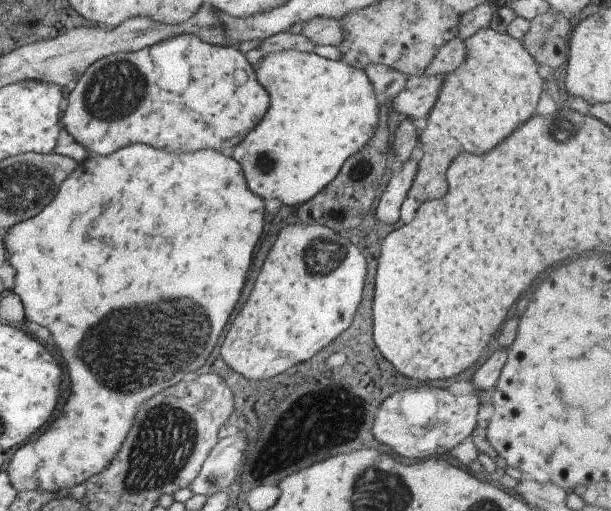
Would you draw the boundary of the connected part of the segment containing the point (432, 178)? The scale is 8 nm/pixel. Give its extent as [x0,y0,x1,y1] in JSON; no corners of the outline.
[406,29,545,202]

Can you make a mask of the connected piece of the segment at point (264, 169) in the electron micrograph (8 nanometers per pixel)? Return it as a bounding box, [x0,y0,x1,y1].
[229,52,381,206]

